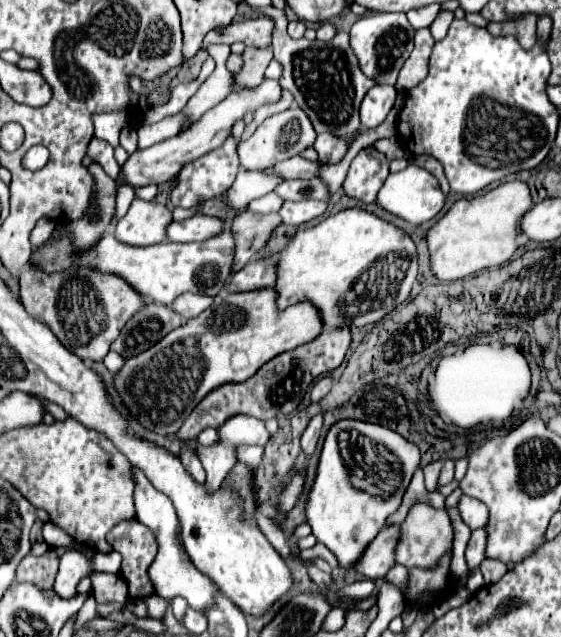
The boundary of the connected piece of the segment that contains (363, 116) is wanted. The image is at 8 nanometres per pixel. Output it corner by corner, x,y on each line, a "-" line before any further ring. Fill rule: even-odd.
374,85
360,107
360,121
362,129
374,129
378,127
396,101
396,89
392,85

